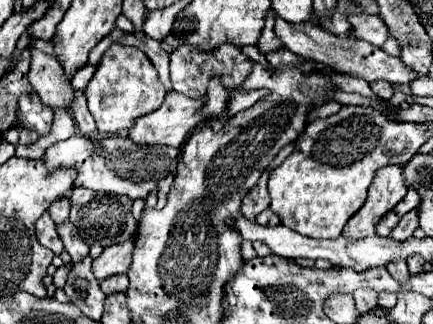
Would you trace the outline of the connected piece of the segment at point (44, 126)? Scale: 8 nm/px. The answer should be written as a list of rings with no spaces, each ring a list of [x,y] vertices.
[[[36,93],[20,97],[20,121],[24,127],[34,129],[38,135],[46,135],[54,123],[54,111],[40,103]]]

